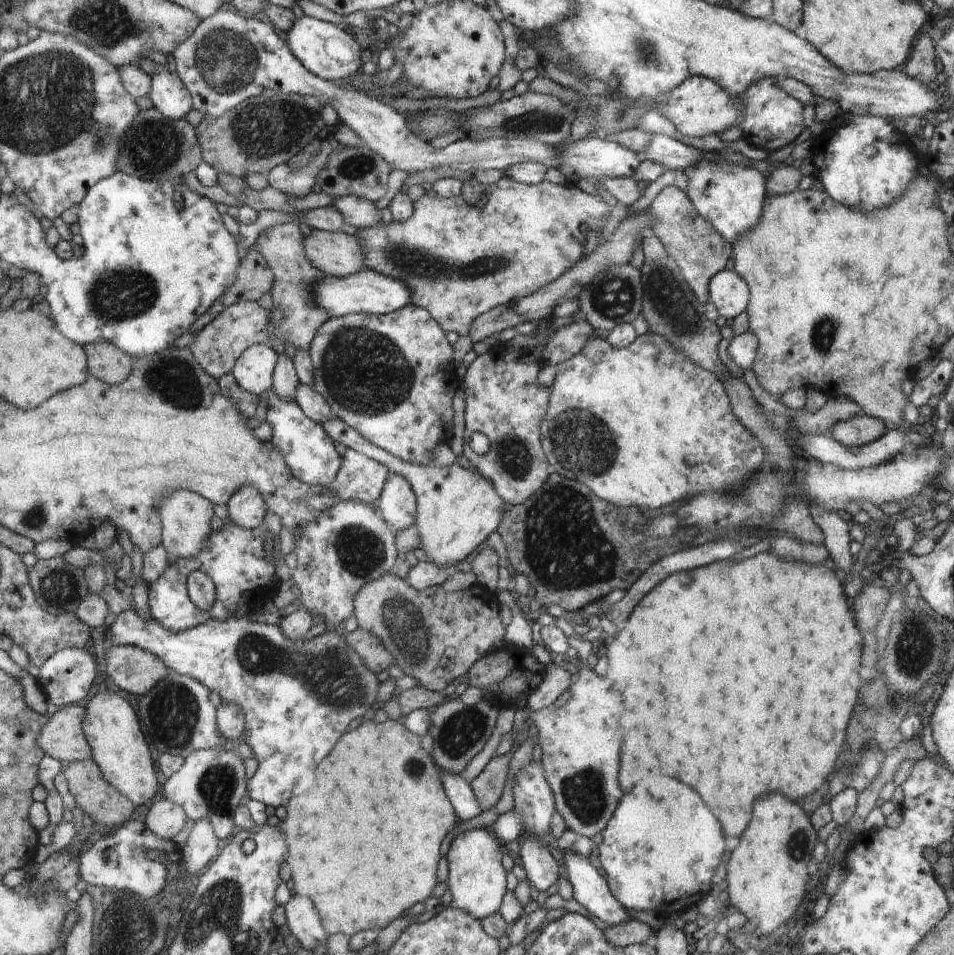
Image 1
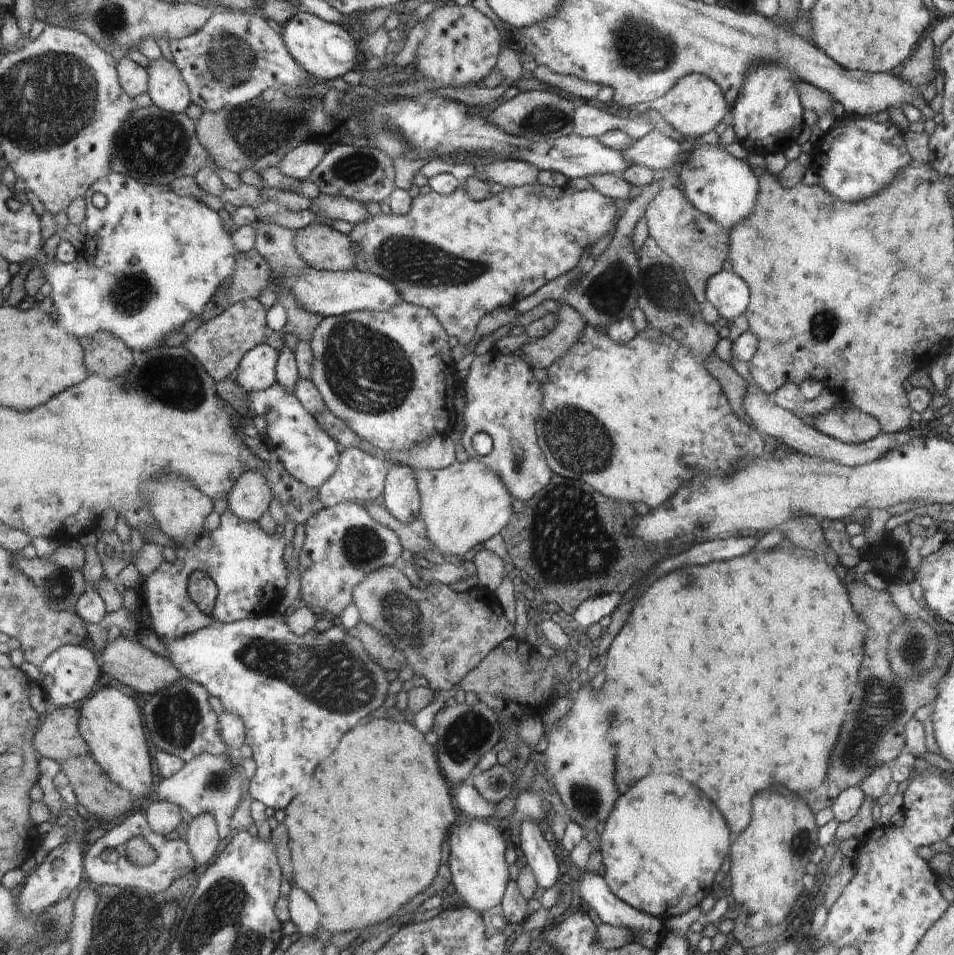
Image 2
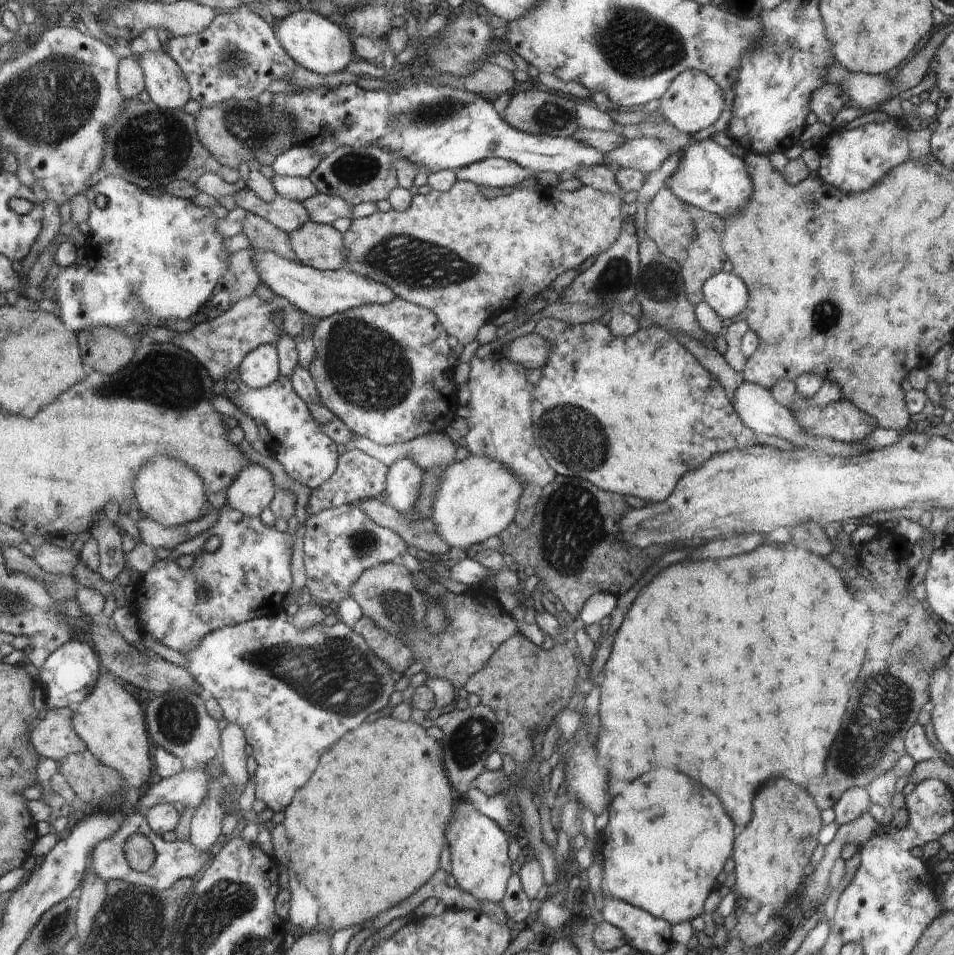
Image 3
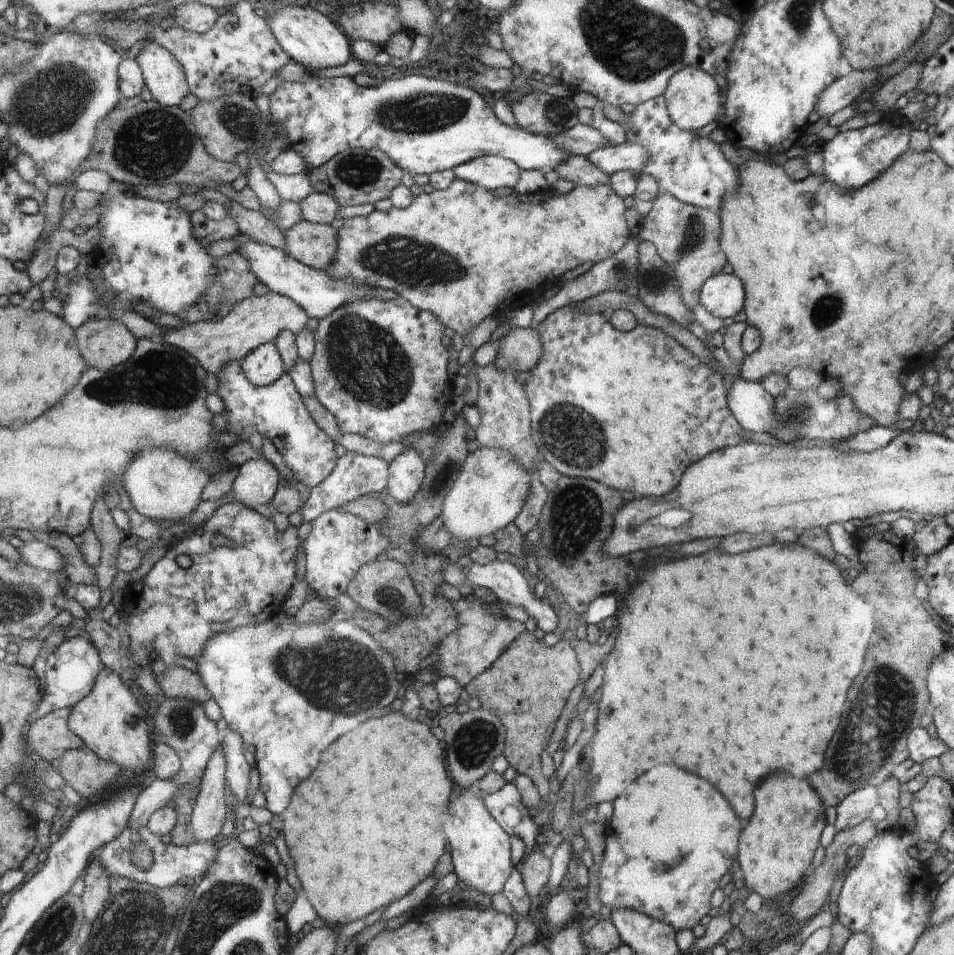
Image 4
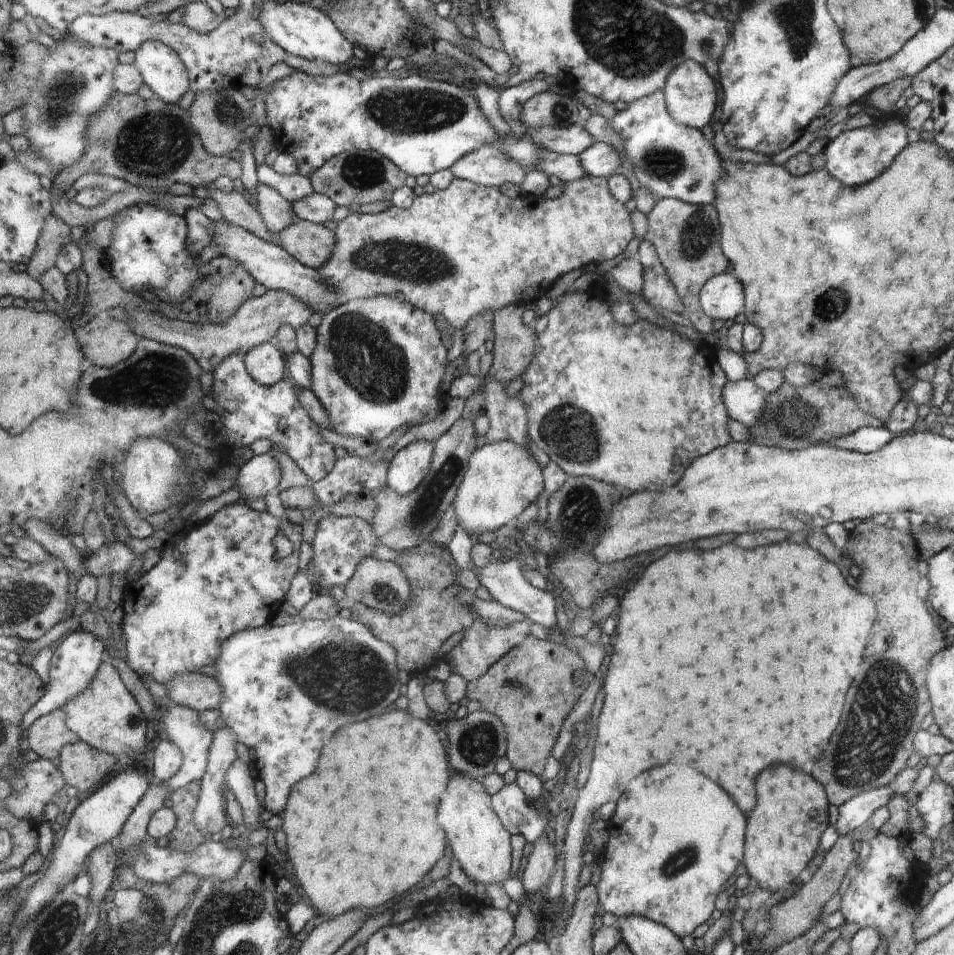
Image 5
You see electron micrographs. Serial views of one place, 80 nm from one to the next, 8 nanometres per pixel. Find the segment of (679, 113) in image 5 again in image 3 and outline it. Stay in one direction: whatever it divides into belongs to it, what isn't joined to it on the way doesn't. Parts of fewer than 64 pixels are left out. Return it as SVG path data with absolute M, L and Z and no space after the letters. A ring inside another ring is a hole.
M688 70L681 73L672 82L670 89L659 100L659 111L662 116L676 127L676 130L682 132L686 136L691 136L712 126L720 112L724 110L724 98L722 98L722 90L718 88L719 84L708 75L696 70Z

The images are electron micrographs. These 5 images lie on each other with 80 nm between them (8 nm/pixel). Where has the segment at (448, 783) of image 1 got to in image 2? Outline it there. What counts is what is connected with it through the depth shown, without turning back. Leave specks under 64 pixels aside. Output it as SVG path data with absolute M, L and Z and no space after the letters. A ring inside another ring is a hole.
M453 783L453 794L456 798L457 809L463 818L494 820L497 814L497 805L485 800L470 783Z

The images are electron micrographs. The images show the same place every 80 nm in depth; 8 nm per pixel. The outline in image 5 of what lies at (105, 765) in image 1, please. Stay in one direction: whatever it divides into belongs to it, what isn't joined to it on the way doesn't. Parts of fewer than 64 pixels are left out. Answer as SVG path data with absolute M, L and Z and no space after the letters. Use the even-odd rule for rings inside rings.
M104 661L91 685L63 709L67 711L67 727L95 750L124 758L128 754L120 754L122 748L134 748L134 752L142 752L142 748L146 748L144 714L110 661Z

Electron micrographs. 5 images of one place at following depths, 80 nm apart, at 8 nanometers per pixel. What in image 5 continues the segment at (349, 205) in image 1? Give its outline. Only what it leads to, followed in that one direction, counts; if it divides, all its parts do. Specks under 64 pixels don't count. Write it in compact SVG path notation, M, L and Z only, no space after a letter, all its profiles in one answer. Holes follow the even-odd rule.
M308 193L304 198L292 202L291 208L299 220L324 225L333 219L337 205L324 194Z

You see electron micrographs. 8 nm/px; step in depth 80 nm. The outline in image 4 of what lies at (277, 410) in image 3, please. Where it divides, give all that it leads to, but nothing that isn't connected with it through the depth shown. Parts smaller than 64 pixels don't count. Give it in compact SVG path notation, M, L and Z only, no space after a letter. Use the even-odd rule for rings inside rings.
M230 362L217 376L219 386L215 394L224 402L230 433L240 434L241 441L246 441L252 432L268 438L282 454L293 478L308 488L326 480L338 460L335 443L314 423L288 375L273 385L255 386L244 375L241 362Z

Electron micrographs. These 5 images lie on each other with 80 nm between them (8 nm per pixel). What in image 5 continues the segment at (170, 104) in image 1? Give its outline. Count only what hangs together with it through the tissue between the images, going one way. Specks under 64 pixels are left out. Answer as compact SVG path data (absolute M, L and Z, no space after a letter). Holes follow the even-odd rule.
M156 41L142 43L135 54L133 64L156 98L178 104L190 88L190 75L179 54L164 42Z

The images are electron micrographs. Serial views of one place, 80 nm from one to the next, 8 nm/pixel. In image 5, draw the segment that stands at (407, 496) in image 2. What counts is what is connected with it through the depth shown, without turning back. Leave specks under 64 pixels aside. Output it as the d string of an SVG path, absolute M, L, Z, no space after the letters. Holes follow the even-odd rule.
M412 442L396 453L387 470L387 486L404 496L418 488L428 474L432 461L433 444Z

